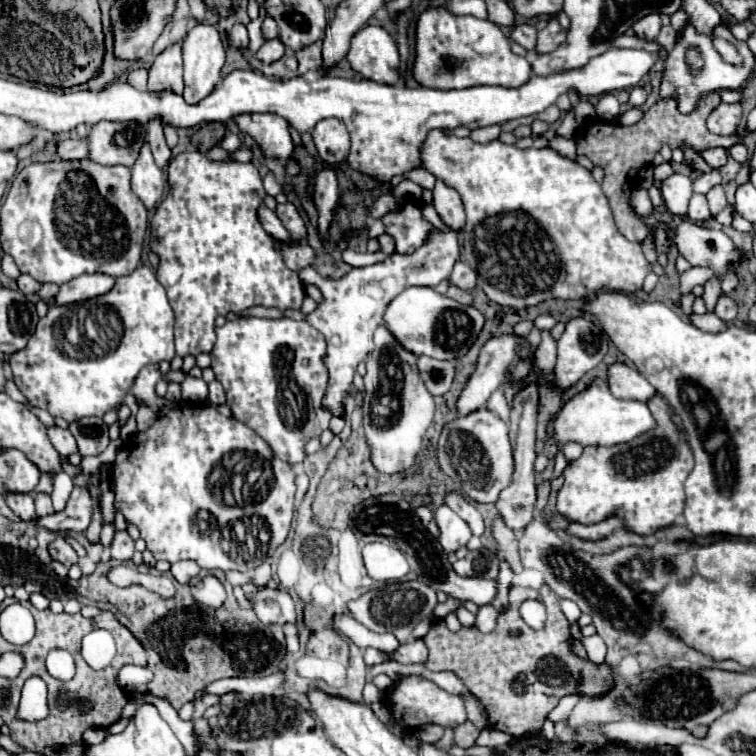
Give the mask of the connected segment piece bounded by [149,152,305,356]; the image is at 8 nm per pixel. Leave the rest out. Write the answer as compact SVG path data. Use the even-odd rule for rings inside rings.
M189 152L179 154L169 162L169 194L157 206L151 218L149 246L159 254L157 280L165 288L169 304L175 312L175 348L179 356L211 352L215 344L213 328L219 314L243 312L251 306L275 306L279 310L299 310L305 288L297 272L283 264L281 254L273 246L273 238L263 230L257 208L265 198L263 182L257 168L247 162L209 162L207 158L195 158L189 162Z

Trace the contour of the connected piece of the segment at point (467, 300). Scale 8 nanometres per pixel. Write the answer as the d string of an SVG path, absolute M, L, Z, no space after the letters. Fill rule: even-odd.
M449 284L449 290L447 290L445 296L453 298L453 300L457 300L461 304L471 304L471 294L465 292L465 290L461 290L461 288L457 288L457 286L453 286L453 284Z

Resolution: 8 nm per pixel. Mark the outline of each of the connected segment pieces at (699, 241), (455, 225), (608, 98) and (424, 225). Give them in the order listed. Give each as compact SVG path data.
M691 220L679 222L679 226L673 230L671 242L693 266L713 268L717 278L737 260L741 260L741 252L733 246L725 232L695 224Z
M443 180L435 182L433 188L433 206L437 210L437 214L441 216L441 220L451 226L453 230L461 230L465 224L465 208L461 202L459 192L455 192L455 188L443 184Z
M605 94L597 104L597 116L607 120L607 118L615 118L619 114L621 114L621 106L619 106L617 98L613 94Z
M405 200L397 210L387 212L381 220L385 224L385 234L395 240L397 254L415 252L415 248L427 244L427 236L435 230L435 226L423 218L423 206L415 200Z

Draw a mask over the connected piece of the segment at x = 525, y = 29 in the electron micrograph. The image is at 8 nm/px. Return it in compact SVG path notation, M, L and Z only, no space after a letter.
M521 24L521 26L515 26L513 28L513 34L511 34L511 40L521 44L527 52L533 52L535 50L535 44L537 44L537 30L529 24Z

